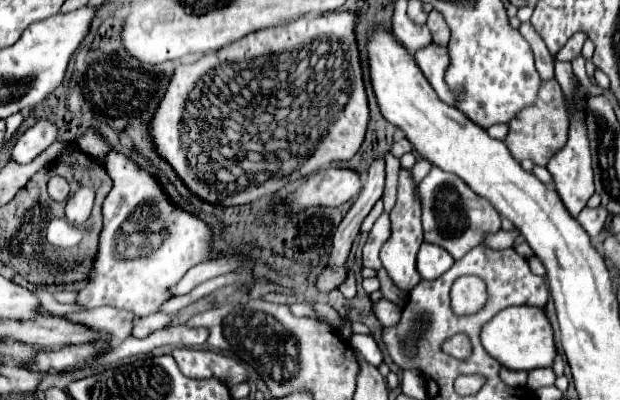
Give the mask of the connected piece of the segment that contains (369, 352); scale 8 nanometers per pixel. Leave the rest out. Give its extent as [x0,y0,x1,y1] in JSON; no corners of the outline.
[349,333,383,367]

